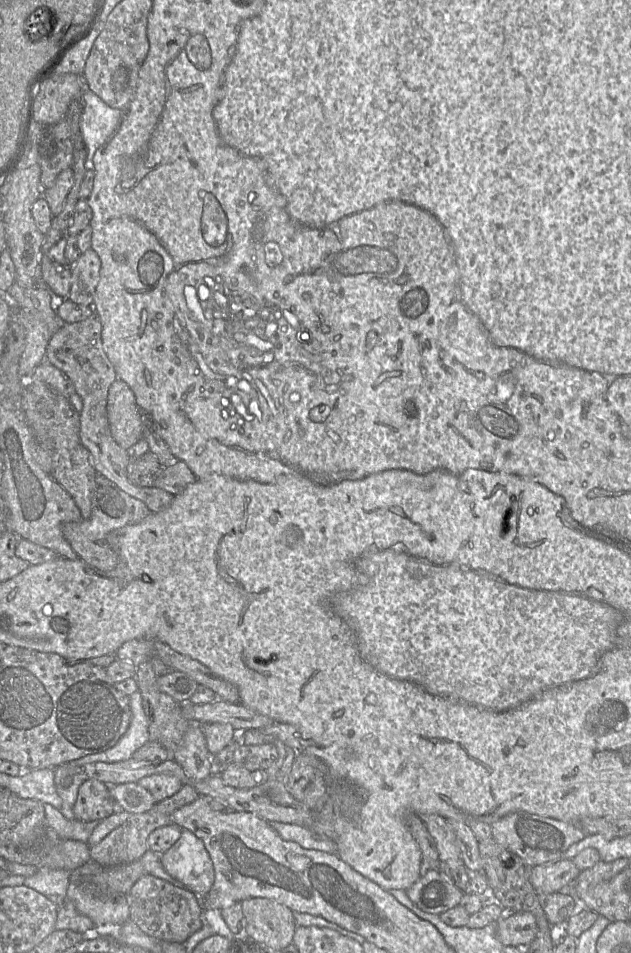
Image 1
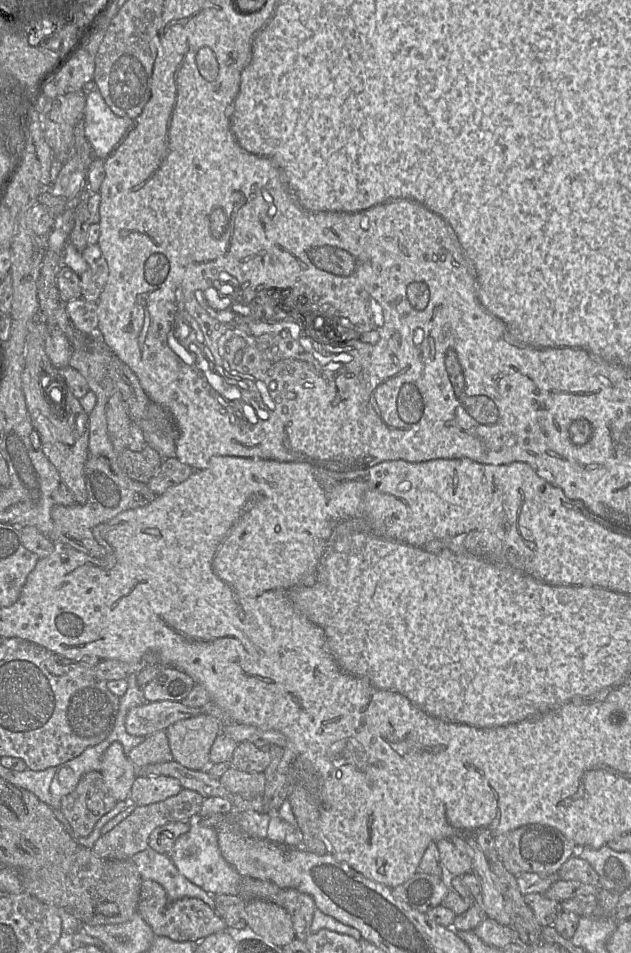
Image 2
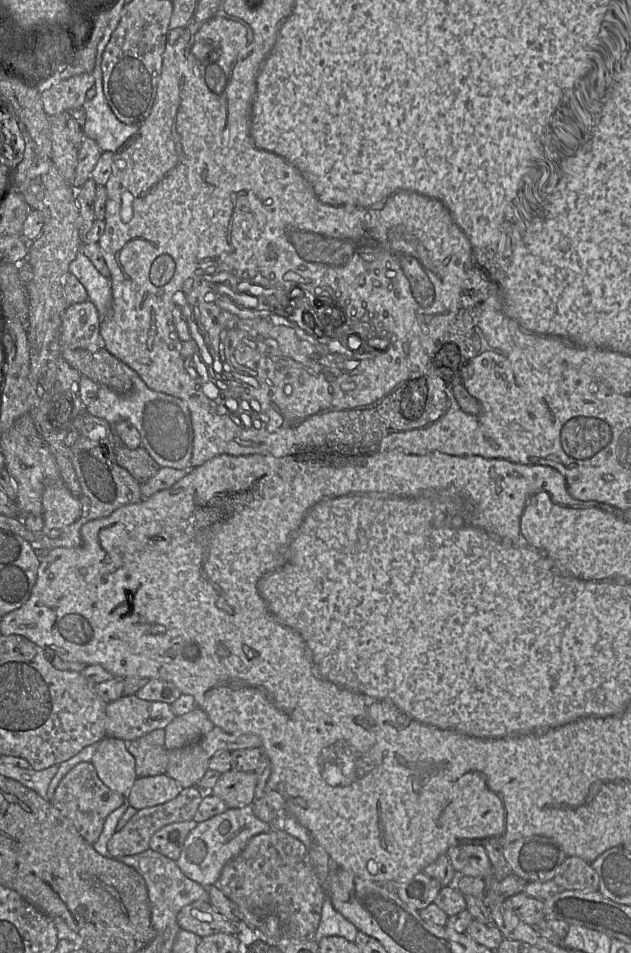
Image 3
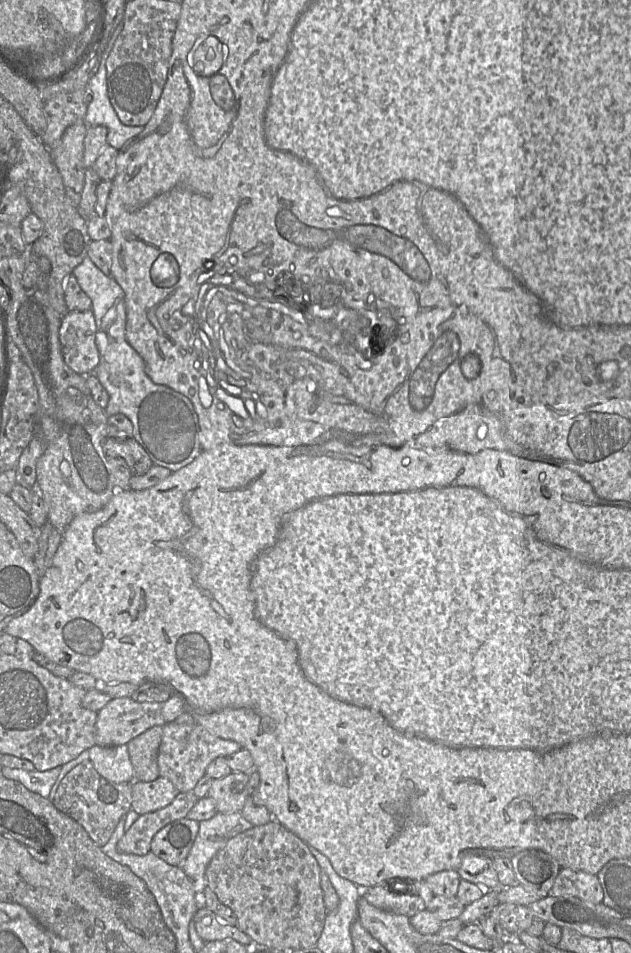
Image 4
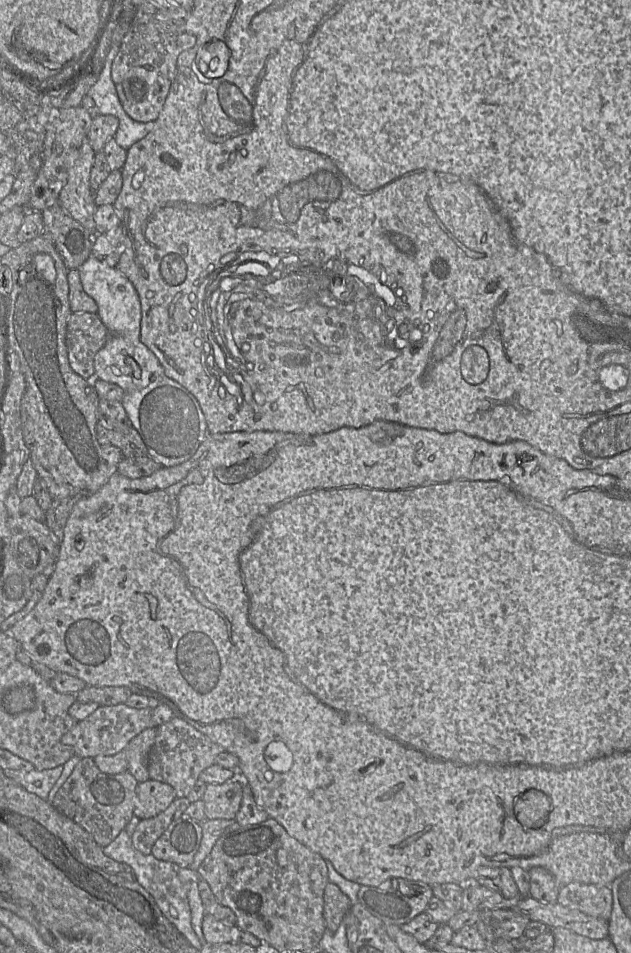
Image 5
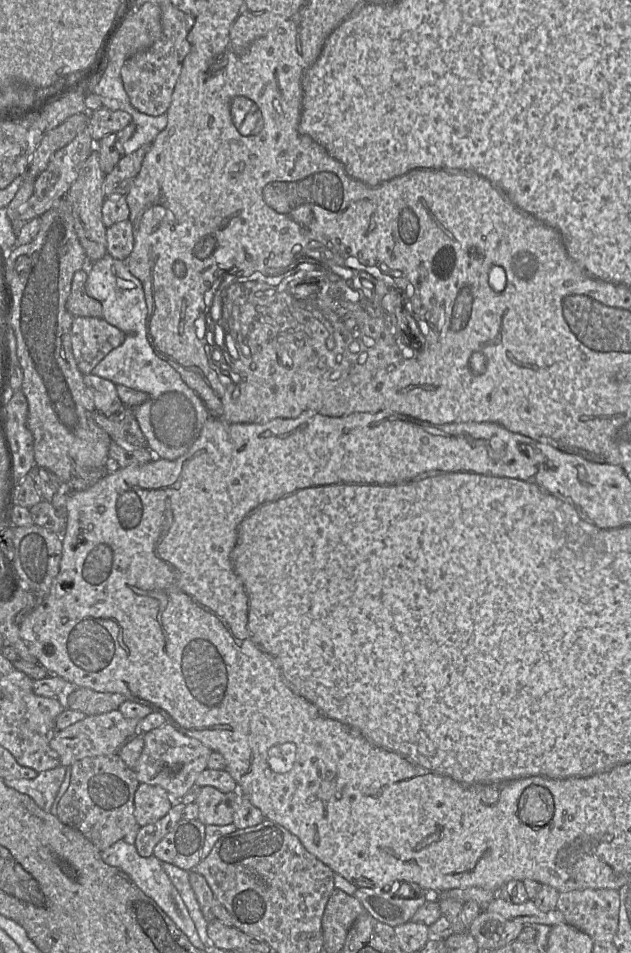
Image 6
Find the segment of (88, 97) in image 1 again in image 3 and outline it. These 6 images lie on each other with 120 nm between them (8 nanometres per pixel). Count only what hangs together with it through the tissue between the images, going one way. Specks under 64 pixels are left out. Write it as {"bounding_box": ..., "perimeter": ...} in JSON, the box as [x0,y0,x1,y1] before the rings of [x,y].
{"bounding_box":[83,34,140,154],"perimeter":[[[104,34],[98,44],[96,64],[92,72],[95,78],[96,95],[90,100],[86,99],[83,108],[85,111],[85,137],[94,139],[102,152],[110,151],[115,154],[138,131],[140,125],[128,125],[119,121],[104,95],[101,54],[111,35]]]}

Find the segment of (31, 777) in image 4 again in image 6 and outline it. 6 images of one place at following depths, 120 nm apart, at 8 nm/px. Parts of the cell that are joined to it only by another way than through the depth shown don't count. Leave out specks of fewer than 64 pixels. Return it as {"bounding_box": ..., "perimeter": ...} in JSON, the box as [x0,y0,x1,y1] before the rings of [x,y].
{"bounding_box":[4,766,66,812],"perimeter":[[[66,766],[42,771],[32,779],[4,779],[6,785],[28,795],[41,809],[50,812],[58,790],[64,780]]]}

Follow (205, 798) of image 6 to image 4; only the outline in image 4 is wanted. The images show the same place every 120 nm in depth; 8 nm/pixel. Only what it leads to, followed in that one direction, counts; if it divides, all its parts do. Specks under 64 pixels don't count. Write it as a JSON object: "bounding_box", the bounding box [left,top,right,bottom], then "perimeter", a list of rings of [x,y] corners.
{"bounding_box":[207,772,249,813],"perimeter":[[[231,772],[229,775],[213,779],[207,796],[210,797],[219,813],[241,812],[248,797],[249,772]]]}

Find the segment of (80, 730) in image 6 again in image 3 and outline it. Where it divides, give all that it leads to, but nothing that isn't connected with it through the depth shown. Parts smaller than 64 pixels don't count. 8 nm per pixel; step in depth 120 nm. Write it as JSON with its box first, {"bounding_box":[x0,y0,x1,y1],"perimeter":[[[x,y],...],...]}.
{"bounding_box":[106,695,175,742],"perimeter":[[[123,695],[107,705],[106,735],[130,742],[153,730],[165,729],[175,717],[168,703]]]}

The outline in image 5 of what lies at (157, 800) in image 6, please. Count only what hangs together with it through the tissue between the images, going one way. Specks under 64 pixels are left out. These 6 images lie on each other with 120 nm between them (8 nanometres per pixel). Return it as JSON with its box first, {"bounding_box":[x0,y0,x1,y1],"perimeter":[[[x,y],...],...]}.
{"bounding_box":[134,779,176,819],"perimeter":[[[151,779],[138,783],[135,789],[134,815],[140,819],[157,816],[176,797],[174,788],[167,783]]]}

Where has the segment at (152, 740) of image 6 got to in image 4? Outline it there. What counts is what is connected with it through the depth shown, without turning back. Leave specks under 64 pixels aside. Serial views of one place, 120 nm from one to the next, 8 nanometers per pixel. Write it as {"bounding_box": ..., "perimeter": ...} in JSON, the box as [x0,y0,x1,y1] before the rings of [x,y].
{"bounding_box":[158,723,242,792],"perimeter":[[[166,723],[158,751],[158,768],[161,777],[169,779],[179,792],[192,791],[206,774],[208,765],[217,757],[228,757],[242,749],[232,740],[226,740],[210,733],[203,726],[193,724]]]}

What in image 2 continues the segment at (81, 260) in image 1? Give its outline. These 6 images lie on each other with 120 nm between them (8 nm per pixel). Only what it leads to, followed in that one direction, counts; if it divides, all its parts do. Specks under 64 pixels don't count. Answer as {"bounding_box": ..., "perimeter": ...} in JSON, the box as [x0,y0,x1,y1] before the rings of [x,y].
{"bounding_box":[80,243,108,303],"perimeter":[[[97,243],[88,244],[81,255],[88,265],[87,270],[80,275],[81,297],[86,301],[97,303],[108,279],[108,264]]]}

